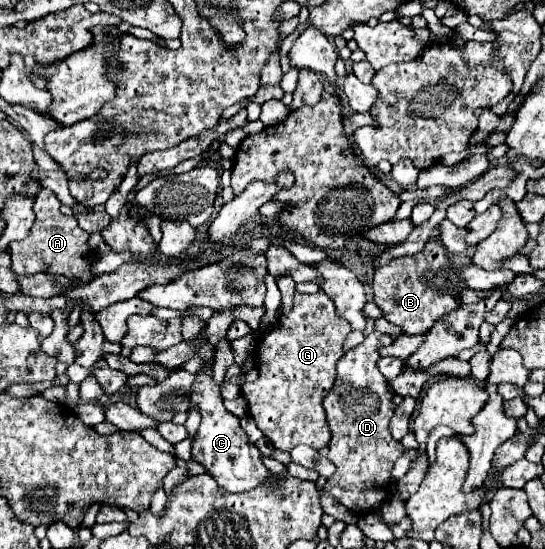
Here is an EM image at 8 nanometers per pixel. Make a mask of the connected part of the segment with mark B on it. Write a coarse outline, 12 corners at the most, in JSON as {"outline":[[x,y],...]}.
{"outline":[[441,240],[375,272],[375,304],[403,334],[425,334],[457,308]]}

